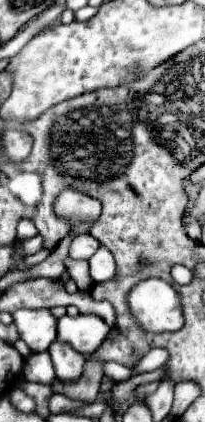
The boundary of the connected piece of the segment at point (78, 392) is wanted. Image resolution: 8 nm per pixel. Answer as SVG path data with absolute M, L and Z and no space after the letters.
M87 359L87 371L83 373L83 379L79 379L79 383L71 383L71 387L59 387L59 381L55 381L53 391L63 393L67 397L73 397L77 401L93 403L97 393L99 393L99 383L103 377L101 367L103 367L103 363L91 363Z

